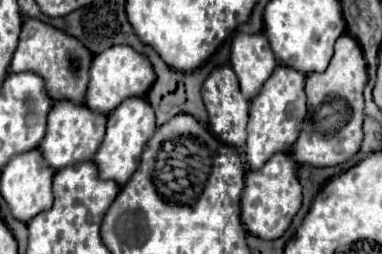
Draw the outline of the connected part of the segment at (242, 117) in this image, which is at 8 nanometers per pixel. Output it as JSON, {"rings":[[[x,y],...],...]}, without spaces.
{"rings":[[[219,67],[215,69],[207,81],[203,83],[203,101],[209,113],[209,129],[211,133],[225,145],[231,147],[243,147],[247,139],[247,117],[249,117],[249,101],[239,91],[239,81],[231,67]]]}

